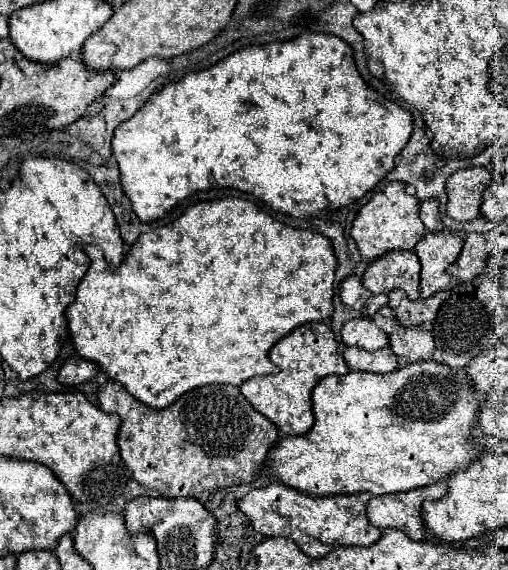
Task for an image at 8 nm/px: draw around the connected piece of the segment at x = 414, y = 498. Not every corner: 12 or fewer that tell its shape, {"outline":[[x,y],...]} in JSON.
{"outline":[[444,482],[372,496],[366,514],[380,530],[424,540],[422,502],[444,498]]}

